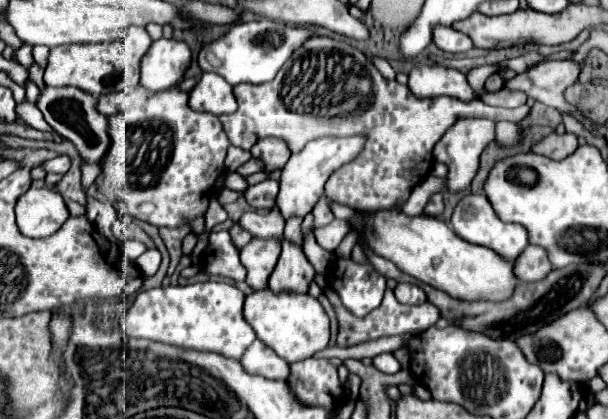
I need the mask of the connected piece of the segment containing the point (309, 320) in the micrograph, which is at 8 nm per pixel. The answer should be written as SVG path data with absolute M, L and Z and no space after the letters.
M270 289L254 291L252 295L246 297L244 317L254 327L256 335L288 363L312 357L314 353L326 349L330 341L328 315L324 313L322 305L310 295L296 295L296 293L274 295Z

